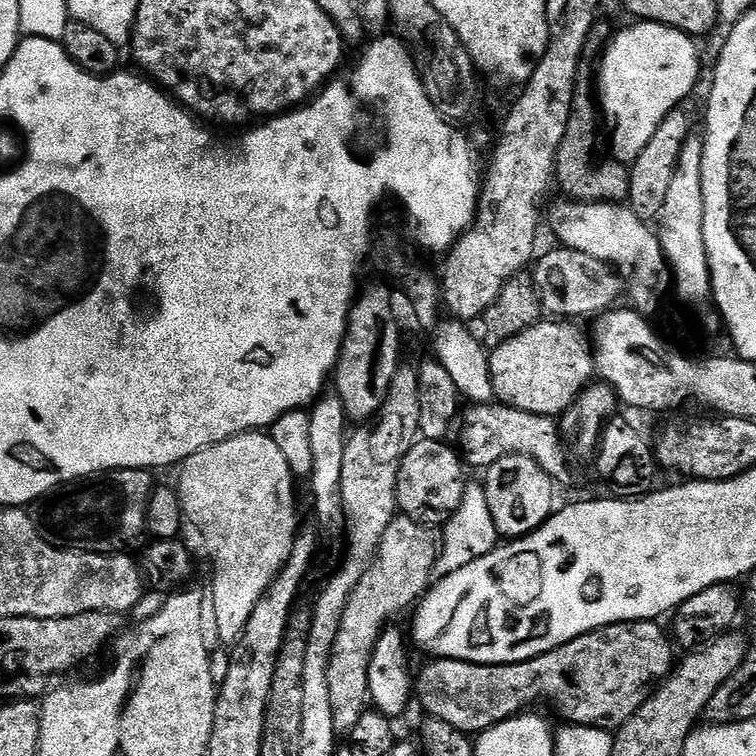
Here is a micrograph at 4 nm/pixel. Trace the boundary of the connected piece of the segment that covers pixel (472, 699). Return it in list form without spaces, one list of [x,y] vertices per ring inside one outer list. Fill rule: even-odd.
[[[631,620],[630,622],[622,622],[621,624],[611,624],[610,626],[606,626],[605,628],[599,628],[598,630],[594,630],[593,632],[587,632],[586,634],[582,634],[578,638],[574,638],[570,642],[566,642],[562,646],[558,646],[557,648],[555,648],[554,650],[550,650],[546,654],[542,654],[538,658],[530,658],[526,662],[514,662],[513,664],[475,664],[474,662],[466,662],[465,660],[441,660],[439,658],[432,658],[427,661],[429,664],[426,665],[420,673],[415,673],[414,696],[417,701],[420,699],[420,704],[422,707],[425,708],[425,713],[427,713],[428,716],[438,718],[442,722],[450,722],[450,726],[454,726],[460,732],[467,732],[469,734],[479,734],[485,732],[487,728],[492,728],[495,724],[501,724],[503,720],[509,720],[511,716],[518,716],[527,713],[529,709],[531,709],[528,708],[531,706],[531,704],[540,704],[543,702],[543,700],[545,700],[545,702],[548,703],[549,706],[552,707],[553,710],[556,711],[562,719],[564,719],[563,723],[565,725],[577,724],[578,726],[582,726],[583,728],[590,728],[593,730],[599,730],[599,728],[612,728],[611,730],[619,730],[619,728],[621,728],[622,725],[624,725],[624,723],[627,722],[627,720],[629,720],[629,718],[631,718],[634,713],[638,711],[638,709],[640,709],[640,707],[642,707],[642,705],[644,705],[644,703],[646,703],[649,698],[652,697],[652,694],[653,692],[655,692],[658,685],[662,683],[665,678],[667,678],[669,672],[671,672],[674,667],[674,659],[672,660],[672,652],[674,653],[673,641],[670,639],[669,633],[665,631],[665,629],[663,632],[663,630],[659,628],[660,626],[661,625],[654,620]]]

